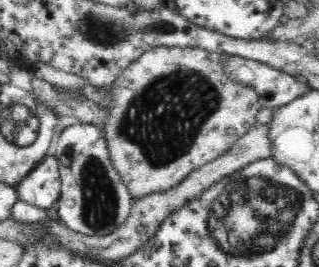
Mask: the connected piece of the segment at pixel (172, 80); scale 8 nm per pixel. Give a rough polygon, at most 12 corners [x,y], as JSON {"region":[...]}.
{"region":[[154,47],[113,108],[22,78],[102,127],[132,201],[187,179],[265,117],[220,54]]}

